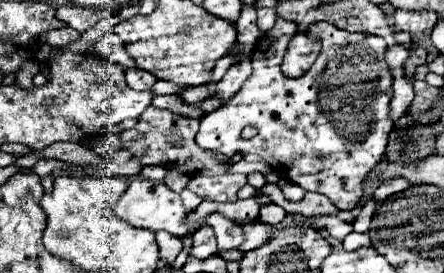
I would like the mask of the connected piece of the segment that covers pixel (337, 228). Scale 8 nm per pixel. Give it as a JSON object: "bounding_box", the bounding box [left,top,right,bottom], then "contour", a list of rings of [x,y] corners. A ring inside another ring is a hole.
{"bounding_box":[311,216,353,240],"contour":[[[317,216],[317,218],[311,218],[313,220],[313,228],[327,228],[329,230],[329,234],[333,236],[333,238],[337,238],[337,240],[343,240],[353,228],[351,228],[351,224],[347,224],[347,222],[341,222],[339,218],[335,218],[335,216]]]}

